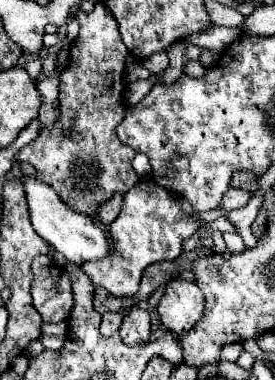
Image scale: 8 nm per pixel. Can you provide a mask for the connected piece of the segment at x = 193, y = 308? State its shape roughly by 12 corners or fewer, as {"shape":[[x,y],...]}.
{"shape":[[171,280],[157,312],[169,332],[193,330],[205,312],[195,282]]}

